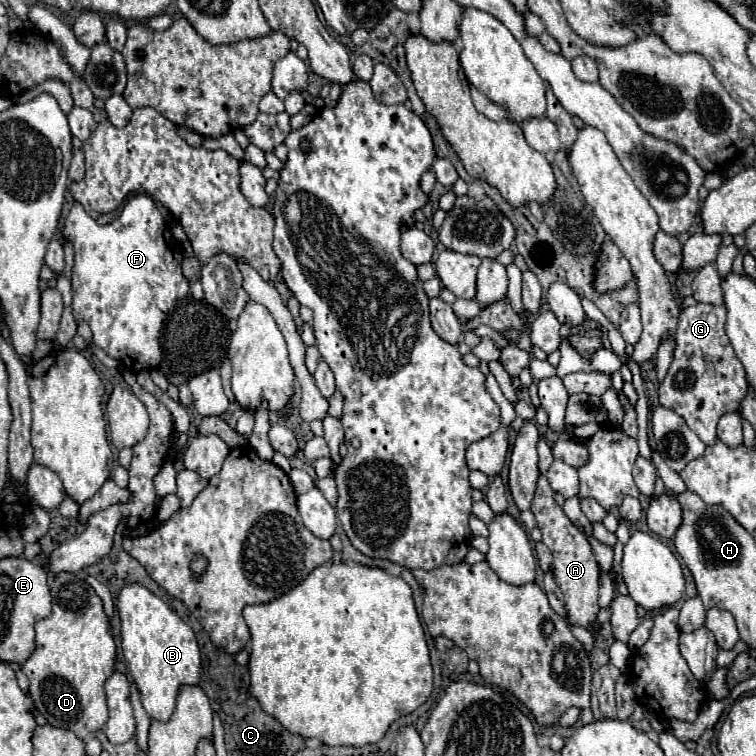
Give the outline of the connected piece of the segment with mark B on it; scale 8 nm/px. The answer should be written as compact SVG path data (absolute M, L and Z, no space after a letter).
M125 586L117 598L121 616L121 648L129 672L141 692L141 704L149 718L167 722L175 710L175 698L181 686L195 686L201 676L201 654L193 630L145 586Z

